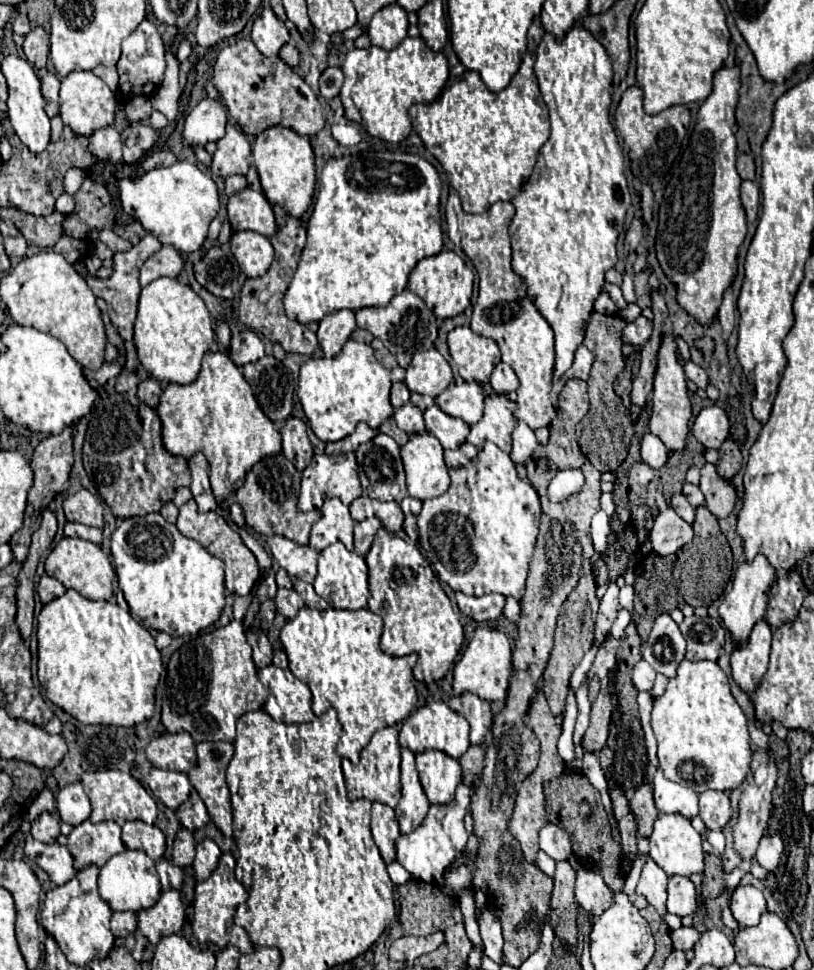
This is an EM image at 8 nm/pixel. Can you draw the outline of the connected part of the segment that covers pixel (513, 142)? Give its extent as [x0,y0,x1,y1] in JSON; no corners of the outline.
[410,18,550,214]

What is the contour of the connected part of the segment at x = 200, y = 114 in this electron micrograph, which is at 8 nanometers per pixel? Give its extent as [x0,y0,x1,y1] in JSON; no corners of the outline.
[182,100,226,146]

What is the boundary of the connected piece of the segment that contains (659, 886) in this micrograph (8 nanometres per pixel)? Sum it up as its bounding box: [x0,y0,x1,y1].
[636,858,668,916]

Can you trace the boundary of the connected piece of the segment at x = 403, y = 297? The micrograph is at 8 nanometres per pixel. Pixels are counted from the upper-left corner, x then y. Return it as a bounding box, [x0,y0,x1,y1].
[356,290,438,354]

